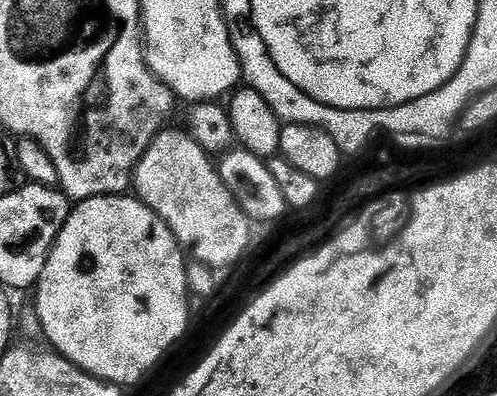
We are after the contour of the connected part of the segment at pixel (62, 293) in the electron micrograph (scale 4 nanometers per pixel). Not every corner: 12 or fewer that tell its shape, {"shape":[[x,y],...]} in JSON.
{"shape":[[132,194],[69,211],[49,345],[136,380],[184,328],[186,252]]}

